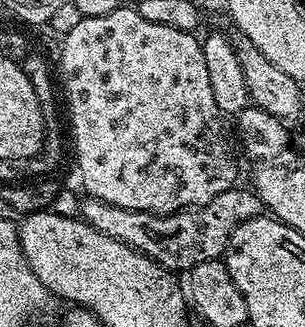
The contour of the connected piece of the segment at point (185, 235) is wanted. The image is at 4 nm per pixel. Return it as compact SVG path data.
M231 189L220 193L220 197L212 197L203 207L192 207L185 211L174 211L171 215L153 215L147 211L120 209L116 205L108 205L99 199L83 198L80 203L80 218L92 229L104 233L104 237L112 237L112 241L120 241L140 253L144 253L152 261L156 261L167 271L189 273L200 261L205 259L222 259L226 246L234 232L244 221L263 214L264 208L253 190L238 191Z

